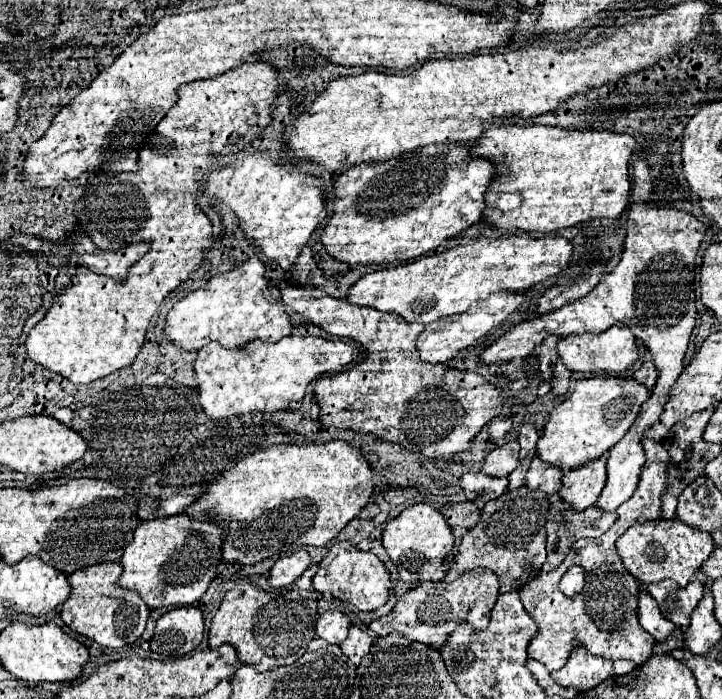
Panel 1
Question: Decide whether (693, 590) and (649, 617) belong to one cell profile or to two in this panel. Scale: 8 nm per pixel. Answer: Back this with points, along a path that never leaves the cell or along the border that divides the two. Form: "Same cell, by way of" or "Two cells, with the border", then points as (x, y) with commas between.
Two cells, with the border (645, 588), (656, 600), (662, 615), (668, 621), (672, 621), (677, 628)

